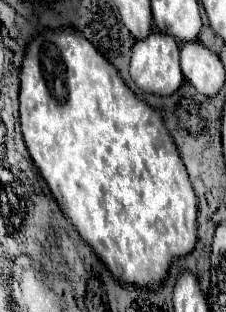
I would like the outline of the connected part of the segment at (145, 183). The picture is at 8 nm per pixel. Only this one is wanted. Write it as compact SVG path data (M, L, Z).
M62 30L62 32L46 32L40 38L32 40L32 44L28 46L26 58L22 62L22 72L20 72L20 124L22 124L22 136L24 136L30 158L34 160L42 178L46 180L46 184L48 184L52 196L56 198L62 214L78 230L80 238L92 246L96 256L114 274L114 278L118 278L118 282L148 288L148 290L158 290L168 274L172 260L190 254L194 250L196 240L198 240L198 234L196 234L198 200L196 200L194 188L190 184L188 172L180 160L180 154L178 154L172 138L168 136L166 126L164 126L162 118L158 116L158 112L152 110L146 102L136 98L136 94L120 78L118 70L82 34L78 34L76 30Z

